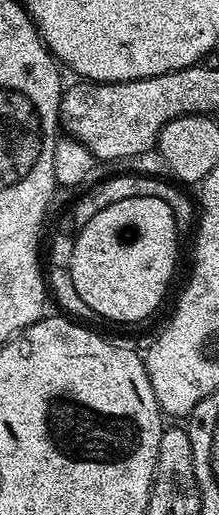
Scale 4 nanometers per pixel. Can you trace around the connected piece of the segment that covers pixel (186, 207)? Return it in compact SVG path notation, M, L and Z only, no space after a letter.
M123 173L120 177L110 177L104 181L96 180L95 183L99 186L99 189L94 187L93 184L91 186L95 193L91 193L88 188L84 188L82 192L74 198L74 202L79 204L79 209L71 205L67 213L68 225L61 226L51 237L49 261L59 261L56 266L57 268L70 266L71 260L73 259L75 234L83 230L85 223L89 223L89 219L93 219L93 215L97 215L97 211L105 211L105 207L109 207L109 203L121 203L121 199L129 199L130 197L152 197L153 199L161 199L161 203L169 203L169 207L175 216L175 225L178 227L180 234L187 235L187 232L190 234L193 226L196 224L196 202L192 200L192 198L190 201L190 199L179 190L182 188L170 180L162 177L144 177L137 173Z

